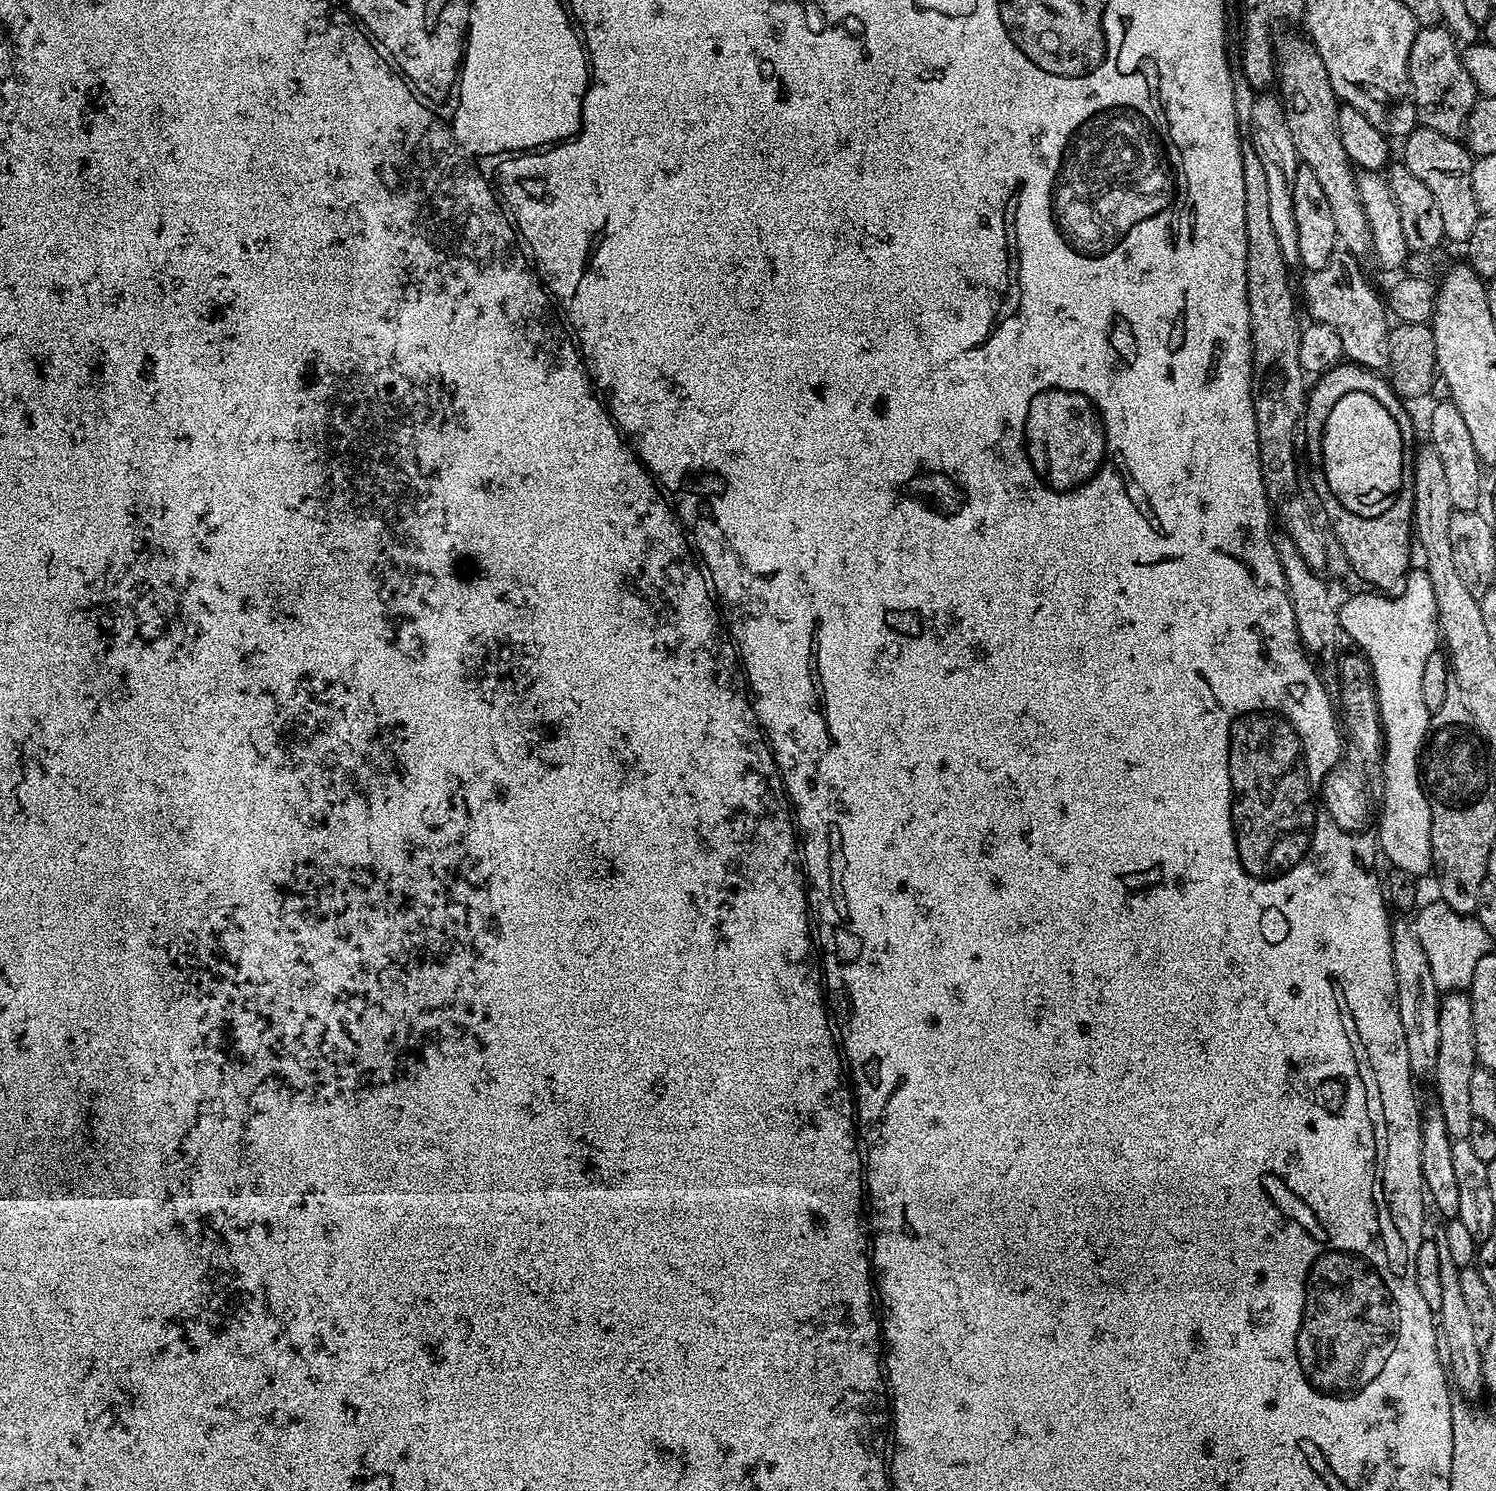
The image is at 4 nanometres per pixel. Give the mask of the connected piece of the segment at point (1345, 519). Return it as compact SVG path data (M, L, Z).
M1323 478L1316 479L1314 484L1314 494L1320 504L1321 510L1328 518L1334 535L1335 543L1340 545L1344 552L1344 557L1348 560L1348 565L1356 571L1357 581L1364 580L1369 589L1375 590L1385 596L1397 596L1402 594L1402 590L1408 581L1408 574L1413 567L1412 552L1414 556L1414 529L1412 526L1412 517L1404 516L1404 512L1396 512L1396 508L1390 508L1382 514L1374 514L1373 516L1359 516L1350 510L1346 510L1346 506L1342 506L1342 502L1338 502L1328 484Z

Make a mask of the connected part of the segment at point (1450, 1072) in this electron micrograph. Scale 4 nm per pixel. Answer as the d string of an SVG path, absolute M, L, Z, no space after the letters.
M1464 992L1443 995L1438 1020L1438 1059L1432 1082L1436 1084L1436 1103L1442 1110L1447 1133L1452 1140L1465 1140L1470 1134L1475 1116L1470 1107L1470 1079L1477 1068L1474 1046L1474 1014L1471 997Z

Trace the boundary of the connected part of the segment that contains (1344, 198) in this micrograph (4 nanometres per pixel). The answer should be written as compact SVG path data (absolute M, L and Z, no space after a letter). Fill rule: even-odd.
M1288 36L1274 48L1280 84L1278 96L1284 106L1290 138L1300 156L1301 165L1314 170L1326 194L1326 202L1330 202L1330 214L1334 214L1334 226L1343 251L1364 258L1364 255L1369 255L1372 246L1372 231L1358 194L1357 173L1338 138L1338 114L1342 104L1336 99L1336 91L1330 82L1330 74L1326 74L1322 54L1318 54L1311 40L1300 36Z

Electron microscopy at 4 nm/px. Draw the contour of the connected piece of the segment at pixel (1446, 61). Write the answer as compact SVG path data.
M1424 26L1417 31L1408 59L1410 96L1416 105L1417 121L1425 128L1453 138L1463 133L1470 110L1478 99L1476 84L1466 66L1462 66L1461 51L1461 45L1447 28Z

